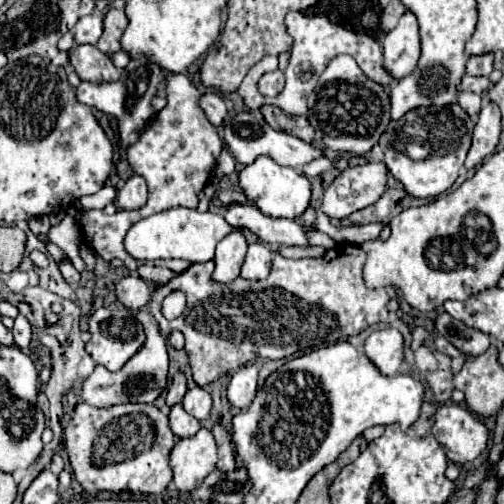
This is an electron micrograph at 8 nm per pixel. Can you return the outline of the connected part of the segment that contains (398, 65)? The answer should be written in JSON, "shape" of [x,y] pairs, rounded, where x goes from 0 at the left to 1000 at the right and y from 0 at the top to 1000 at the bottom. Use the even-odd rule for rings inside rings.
{"shape":[[[804,22],[792,38],[792,50],[768,65],[760,81],[764,101],[764,137],[780,145],[784,157],[812,149],[831,117],[831,50],[827,34],[815,22]]]}

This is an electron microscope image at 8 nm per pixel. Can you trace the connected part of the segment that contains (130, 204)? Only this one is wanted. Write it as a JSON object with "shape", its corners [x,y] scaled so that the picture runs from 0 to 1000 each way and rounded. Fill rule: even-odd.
{"shape":[[[264,347],[248,371],[232,383],[232,411],[244,419],[268,419],[292,403],[292,367],[280,347]]]}

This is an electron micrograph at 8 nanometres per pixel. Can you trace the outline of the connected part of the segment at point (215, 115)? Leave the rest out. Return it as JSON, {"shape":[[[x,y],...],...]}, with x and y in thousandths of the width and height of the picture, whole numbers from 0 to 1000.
{"shape":[[[411,181],[399,188],[395,196],[395,212],[407,220],[407,228],[415,232],[415,240],[431,252],[446,240],[450,232],[450,212],[446,212],[446,200],[438,196],[435,185],[423,185],[423,181]]]}

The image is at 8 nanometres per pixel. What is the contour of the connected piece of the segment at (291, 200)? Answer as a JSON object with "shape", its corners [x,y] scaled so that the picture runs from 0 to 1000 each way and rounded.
{"shape":[[[518,308],[514,315],[506,315],[506,323],[490,327],[474,343],[474,359],[470,363],[482,375],[482,383],[490,387],[490,395],[502,399],[534,431],[585,435],[585,431],[601,427],[601,419],[613,411],[613,395],[617,395],[613,355],[597,339],[589,339],[581,331],[550,327],[538,312]]]}

